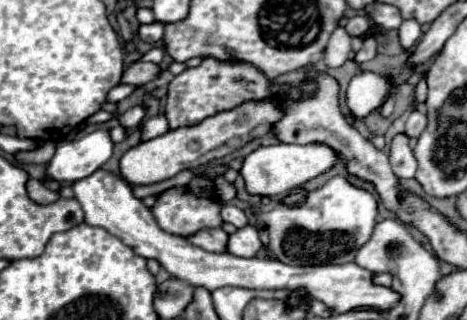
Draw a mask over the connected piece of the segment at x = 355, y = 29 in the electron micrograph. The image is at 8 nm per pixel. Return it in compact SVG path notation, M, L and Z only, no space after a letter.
M352 16L346 24L346 32L350 36L366 36L370 32L370 20L366 16Z

